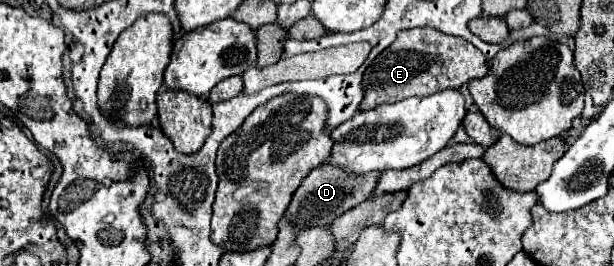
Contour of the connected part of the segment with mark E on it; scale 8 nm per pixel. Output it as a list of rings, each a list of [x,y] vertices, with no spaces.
[[[435,28],[401,30],[395,42],[383,50],[363,74],[365,98],[359,106],[361,112],[381,104],[393,104],[411,96],[431,96],[443,90],[457,90],[465,82],[487,76],[485,56],[467,40],[437,32]]]

